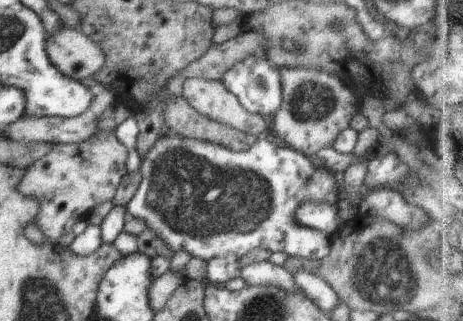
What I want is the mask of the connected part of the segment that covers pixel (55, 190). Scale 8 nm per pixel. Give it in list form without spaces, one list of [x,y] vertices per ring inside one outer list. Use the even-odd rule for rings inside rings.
[[[101,130],[79,143],[58,144],[50,154],[26,168],[26,182],[19,189],[25,195],[41,200],[36,223],[48,240],[56,242],[60,236],[72,232],[72,226],[85,219],[90,208],[114,198],[122,178],[127,174],[126,158],[128,150],[115,132]]]

